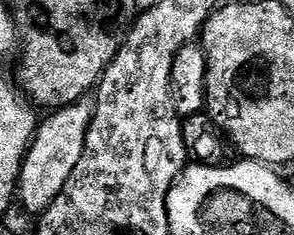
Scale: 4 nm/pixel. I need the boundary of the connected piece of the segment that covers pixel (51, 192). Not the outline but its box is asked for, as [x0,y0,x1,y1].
[16,97,94,216]

